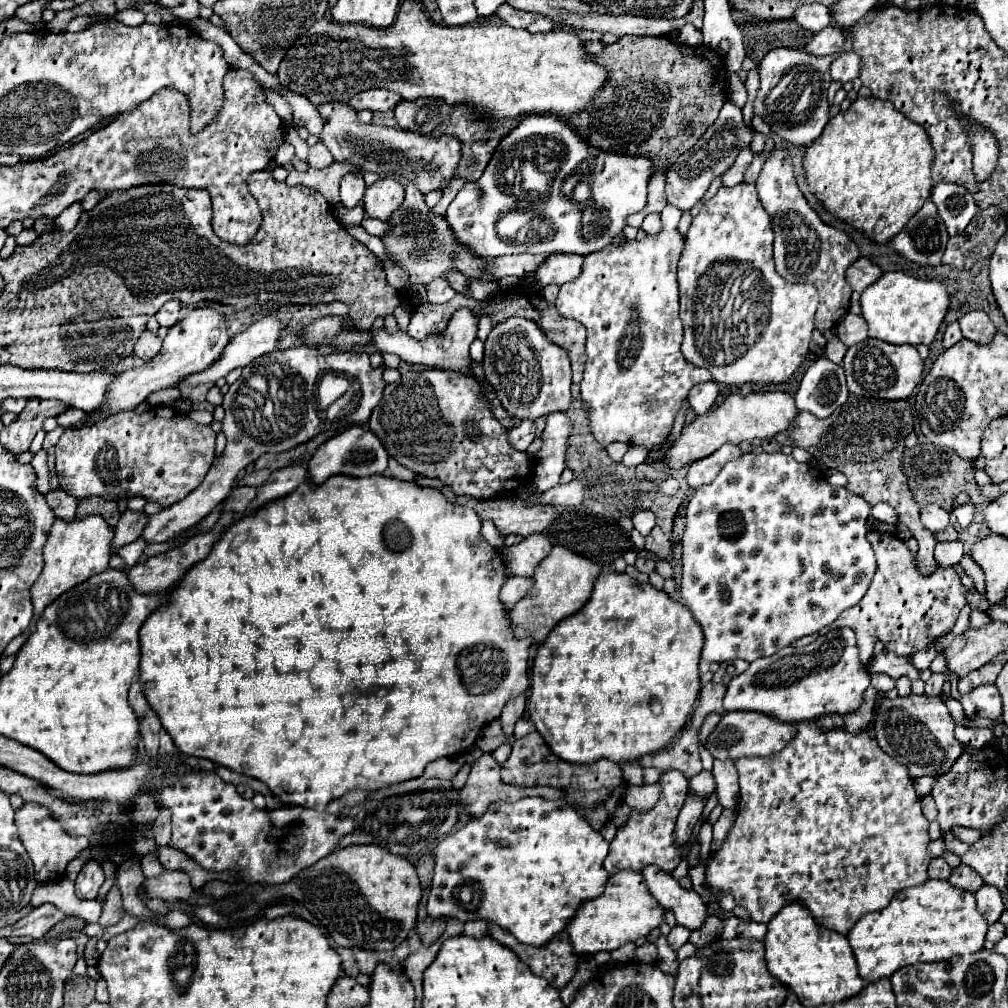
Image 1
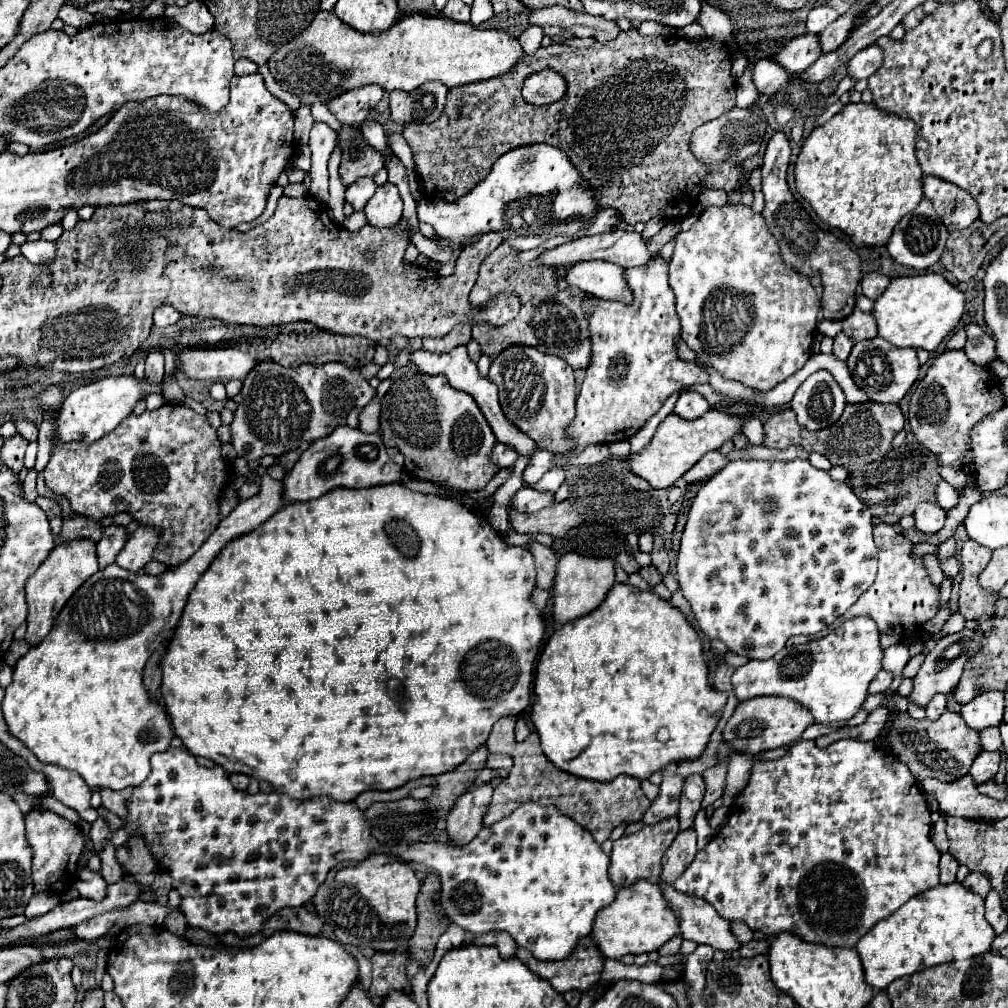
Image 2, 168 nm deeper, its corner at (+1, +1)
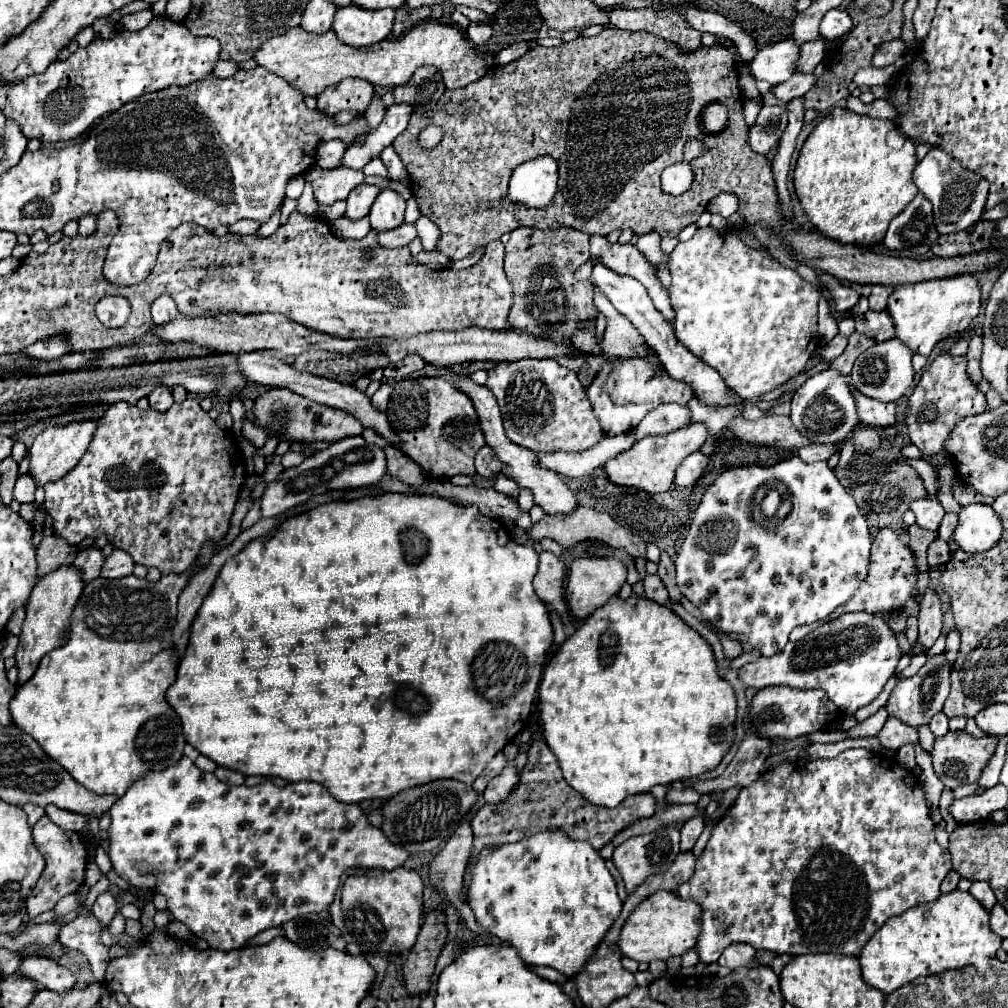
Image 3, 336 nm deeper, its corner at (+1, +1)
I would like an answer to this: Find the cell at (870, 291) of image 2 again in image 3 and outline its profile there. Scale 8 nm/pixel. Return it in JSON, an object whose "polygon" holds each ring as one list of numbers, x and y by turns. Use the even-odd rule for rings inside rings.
{"polygon":[[871,286,869,294,869,310,885,310,887,308,887,298,891,296,893,288,891,286]]}

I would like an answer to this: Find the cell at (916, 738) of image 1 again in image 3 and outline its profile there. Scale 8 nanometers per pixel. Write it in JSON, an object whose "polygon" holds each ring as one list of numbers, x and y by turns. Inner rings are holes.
{"polygon":[[949,732,947,736,935,740,933,748,933,768,937,778,947,786,947,788,957,788,963,784,973,784,979,780,983,768,995,754,995,748,999,744,999,738,995,736,983,736,983,738,973,738,967,732]]}

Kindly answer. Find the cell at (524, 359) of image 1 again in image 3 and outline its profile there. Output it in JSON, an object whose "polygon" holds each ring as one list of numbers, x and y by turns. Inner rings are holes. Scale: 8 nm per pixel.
{"polygon":[[521,360,517,364,497,364,487,370,485,384,497,398,507,438,529,450,581,452,603,438,603,428,593,414,585,388,577,374,563,370,555,360]]}

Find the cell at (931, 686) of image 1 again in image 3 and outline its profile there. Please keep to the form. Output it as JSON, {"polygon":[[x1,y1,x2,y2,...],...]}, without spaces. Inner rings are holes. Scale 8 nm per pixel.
{"polygon":[[939,712,939,714,935,714,933,716,933,720,931,720,931,732,935,734,935,738,943,738,947,732,949,732,949,728,947,728,947,716,943,716,943,712]]}

